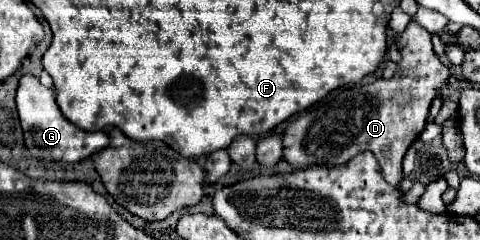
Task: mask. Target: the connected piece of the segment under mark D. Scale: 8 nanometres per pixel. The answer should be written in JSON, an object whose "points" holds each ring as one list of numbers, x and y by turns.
{"points":[[415,19,397,35,397,45,403,59,393,79,377,79,371,85,337,89,287,125,283,133,283,157,293,171,311,165,343,165,357,153,371,151,381,165,385,181,393,187,399,185,403,179,403,157,425,129,431,101,437,97,437,91,445,87,451,73,435,55,431,33]]}

